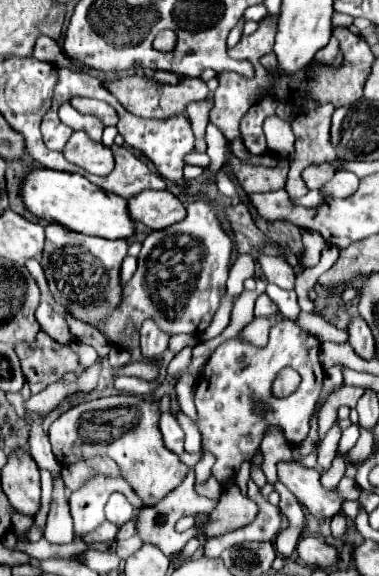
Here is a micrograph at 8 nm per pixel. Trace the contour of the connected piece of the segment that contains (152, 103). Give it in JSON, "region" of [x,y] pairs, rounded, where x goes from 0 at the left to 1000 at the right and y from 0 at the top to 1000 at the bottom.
{"region":[[[332,134],[332,137],[311,137],[301,144],[274,144],[274,151],[354,200],[369,203],[391,203],[391,207],[443,207],[454,200],[485,200],[491,196],[491,182],[507,175],[538,175],[549,172],[559,161],[528,134],[512,137],[480,137],[470,148],[417,148],[406,144],[396,134]]]}

